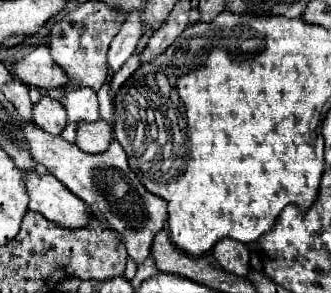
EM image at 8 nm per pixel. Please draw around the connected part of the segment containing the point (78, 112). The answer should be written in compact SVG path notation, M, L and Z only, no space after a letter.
M79 88L75 92L67 92L61 102L66 109L67 123L99 120L99 100L97 100L97 92L91 88Z

